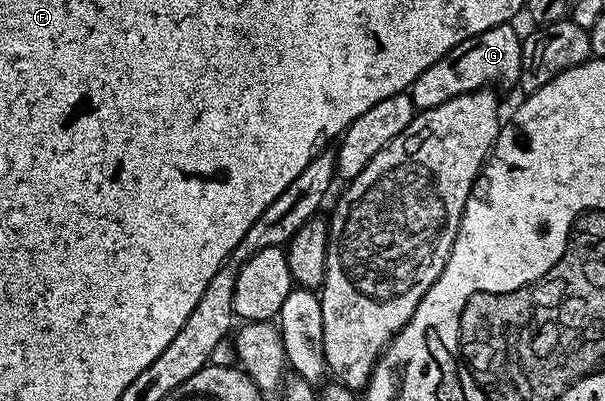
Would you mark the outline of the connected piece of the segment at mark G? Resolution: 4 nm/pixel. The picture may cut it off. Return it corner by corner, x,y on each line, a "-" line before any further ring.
507,23
480,31
480,35
456,43
456,47
452,47
448,55
436,59
428,71
420,71
408,90
415,110
440,107
440,103
448,103
448,99
493,86
493,81
498,85
517,86
522,66
522,37
514,27

